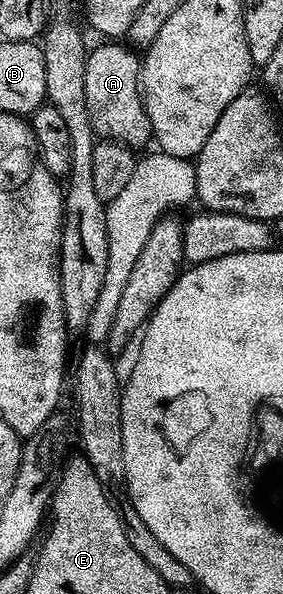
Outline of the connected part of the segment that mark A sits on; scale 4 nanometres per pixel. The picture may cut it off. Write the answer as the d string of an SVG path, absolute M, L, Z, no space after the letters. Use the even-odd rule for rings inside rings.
M103 41L100 47L92 46L85 61L85 105L89 109L89 121L99 139L115 139L132 149L142 143L151 143L151 122L147 116L144 96L141 94L141 59L130 46L122 47L119 41Z

